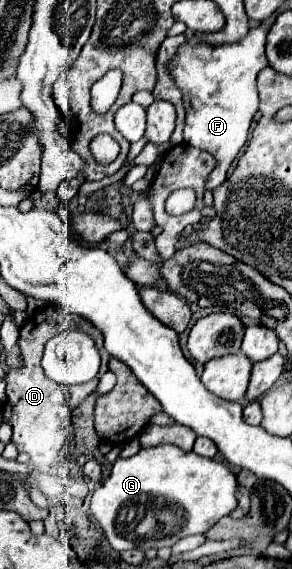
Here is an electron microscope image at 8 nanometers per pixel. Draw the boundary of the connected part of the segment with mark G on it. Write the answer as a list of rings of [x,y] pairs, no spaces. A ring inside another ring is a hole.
[[[157,445],[157,447],[141,447],[133,457],[117,459],[109,479],[93,491],[91,497],[91,513],[101,525],[109,545],[117,551],[125,549],[161,549],[173,547],[179,539],[187,535],[207,533],[221,517],[229,515],[237,507],[237,475],[235,471],[215,459],[201,457],[193,451],[185,453],[175,445]],[[165,525],[165,541],[157,541],[161,537],[161,527]]]

